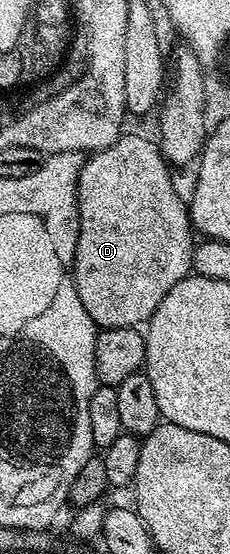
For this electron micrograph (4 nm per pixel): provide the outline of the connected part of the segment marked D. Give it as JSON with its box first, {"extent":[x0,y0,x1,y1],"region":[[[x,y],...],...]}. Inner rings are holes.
{"extent":[72,133,194,329],"region":[[[121,133],[120,139],[114,144],[110,144],[105,150],[95,151],[89,157],[85,161],[84,167],[80,169],[80,179],[76,185],[76,203],[80,213],[80,235],[76,241],[76,259],[72,262],[72,279],[76,281],[76,291],[78,292],[78,300],[82,300],[82,308],[86,308],[86,312],[90,312],[90,320],[94,320],[97,327],[101,329],[139,327],[141,324],[147,323],[158,308],[158,304],[162,304],[166,292],[170,292],[170,288],[174,288],[174,284],[189,277],[192,270],[194,227],[192,218],[188,214],[188,203],[181,200],[178,192],[175,191],[174,174],[170,169],[170,163],[164,159],[164,153],[160,151],[159,145],[153,139],[151,142],[150,139],[143,138],[140,134],[128,133]]]}

